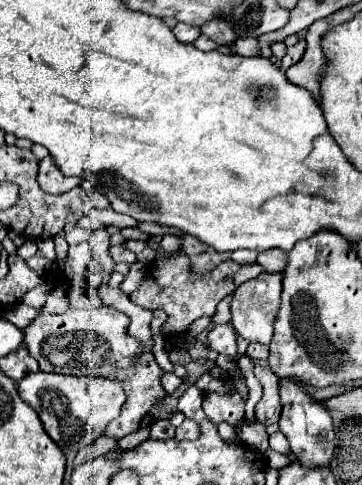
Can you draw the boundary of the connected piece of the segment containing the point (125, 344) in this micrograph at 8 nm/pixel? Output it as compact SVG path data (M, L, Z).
M112 307L100 309L70 309L62 315L40 315L26 329L26 347L38 361L40 371L62 373L62 375L86 375L86 377L108 377L124 383L126 405L122 413L108 423L104 435L126 437L138 431L142 419L158 405L162 407L166 391L162 387L164 369L156 363L154 355L142 347L134 337L128 335L130 317Z

